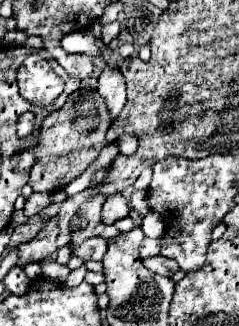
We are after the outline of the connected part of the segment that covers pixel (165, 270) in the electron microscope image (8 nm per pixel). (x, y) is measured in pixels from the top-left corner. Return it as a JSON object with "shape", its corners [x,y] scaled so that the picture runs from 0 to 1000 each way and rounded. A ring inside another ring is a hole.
{"shape":[[[636,785],[636,791],[611,791],[611,798],[603,798],[603,816],[611,816],[619,828],[669,840],[669,847],[720,847],[720,840],[745,828],[736,798],[686,791],[686,785]]]}

